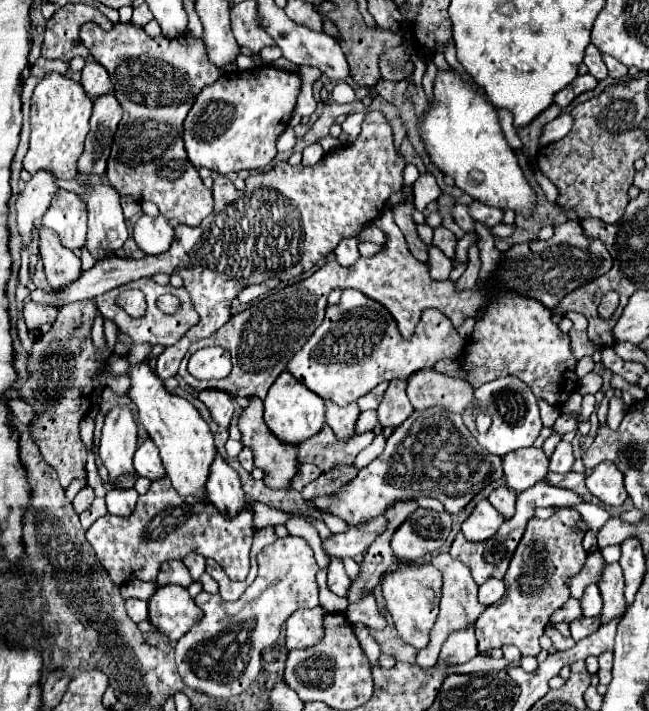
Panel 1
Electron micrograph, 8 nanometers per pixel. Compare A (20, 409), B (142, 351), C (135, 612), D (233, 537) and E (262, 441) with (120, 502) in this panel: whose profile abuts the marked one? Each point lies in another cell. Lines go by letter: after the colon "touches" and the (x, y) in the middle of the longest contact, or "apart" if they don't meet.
A: apart
B: apart
C: apart
D: touches (125, 515)
E: apart

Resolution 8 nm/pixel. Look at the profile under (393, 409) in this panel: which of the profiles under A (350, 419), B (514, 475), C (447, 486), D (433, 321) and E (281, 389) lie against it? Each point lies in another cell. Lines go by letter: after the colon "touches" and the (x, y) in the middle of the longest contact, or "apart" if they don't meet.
A: apart
B: apart
C: touches (405, 419)
D: touches (398, 378)
E: apart

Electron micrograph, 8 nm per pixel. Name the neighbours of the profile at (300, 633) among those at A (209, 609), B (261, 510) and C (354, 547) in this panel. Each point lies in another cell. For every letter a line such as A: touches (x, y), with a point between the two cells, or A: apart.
A: touches (299, 609)
B: apart
C: apart

